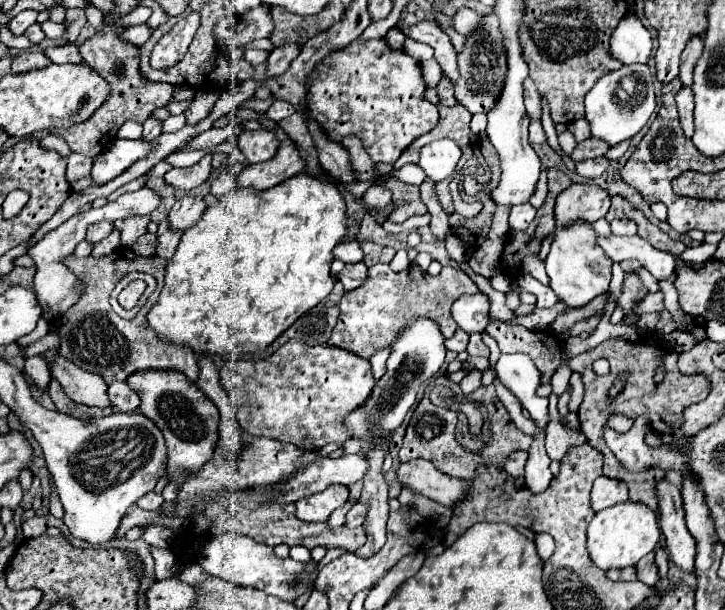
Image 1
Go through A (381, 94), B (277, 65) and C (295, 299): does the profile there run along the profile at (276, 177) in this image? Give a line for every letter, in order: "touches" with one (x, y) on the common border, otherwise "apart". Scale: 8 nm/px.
A: apart
B: apart
C: touches (269, 187)

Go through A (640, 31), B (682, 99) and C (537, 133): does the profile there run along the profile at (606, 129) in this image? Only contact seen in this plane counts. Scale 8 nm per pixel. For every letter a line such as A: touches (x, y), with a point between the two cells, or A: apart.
A: touches (634, 62)
B: apart
C: apart

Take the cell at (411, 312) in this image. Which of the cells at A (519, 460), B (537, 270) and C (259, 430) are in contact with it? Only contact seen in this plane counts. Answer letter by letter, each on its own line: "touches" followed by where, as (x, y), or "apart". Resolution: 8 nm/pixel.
A: apart
B: apart
C: touches (349, 350)

